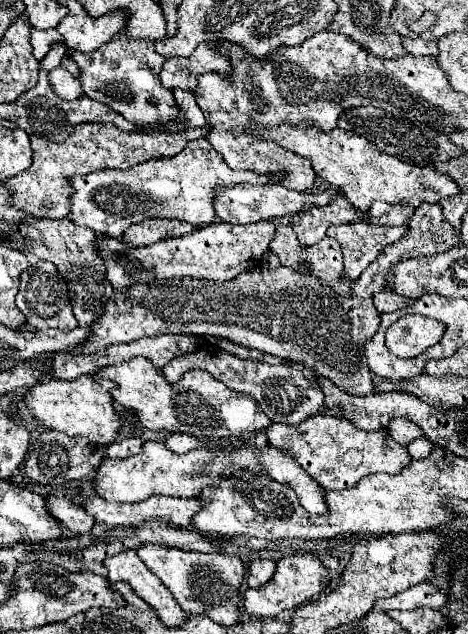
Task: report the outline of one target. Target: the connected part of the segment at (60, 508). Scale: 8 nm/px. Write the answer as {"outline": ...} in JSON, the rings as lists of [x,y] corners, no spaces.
{"outline":[[[51,497],[47,501],[47,507],[49,513],[73,533],[89,533],[89,529],[93,527],[91,515],[87,515],[79,503],[67,497]]]}

